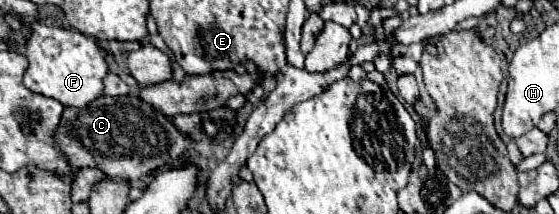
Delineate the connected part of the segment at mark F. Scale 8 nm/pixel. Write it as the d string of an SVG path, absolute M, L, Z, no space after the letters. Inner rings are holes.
M35 21L31 25L31 39L25 47L25 55L29 59L29 67L25 71L23 83L33 93L51 97L63 105L83 107L97 99L103 93L103 79L107 75L107 63L101 53L97 41L89 35L83 35L75 29L49 27L45 23ZM45 43L55 43L53 49L45 49Z

